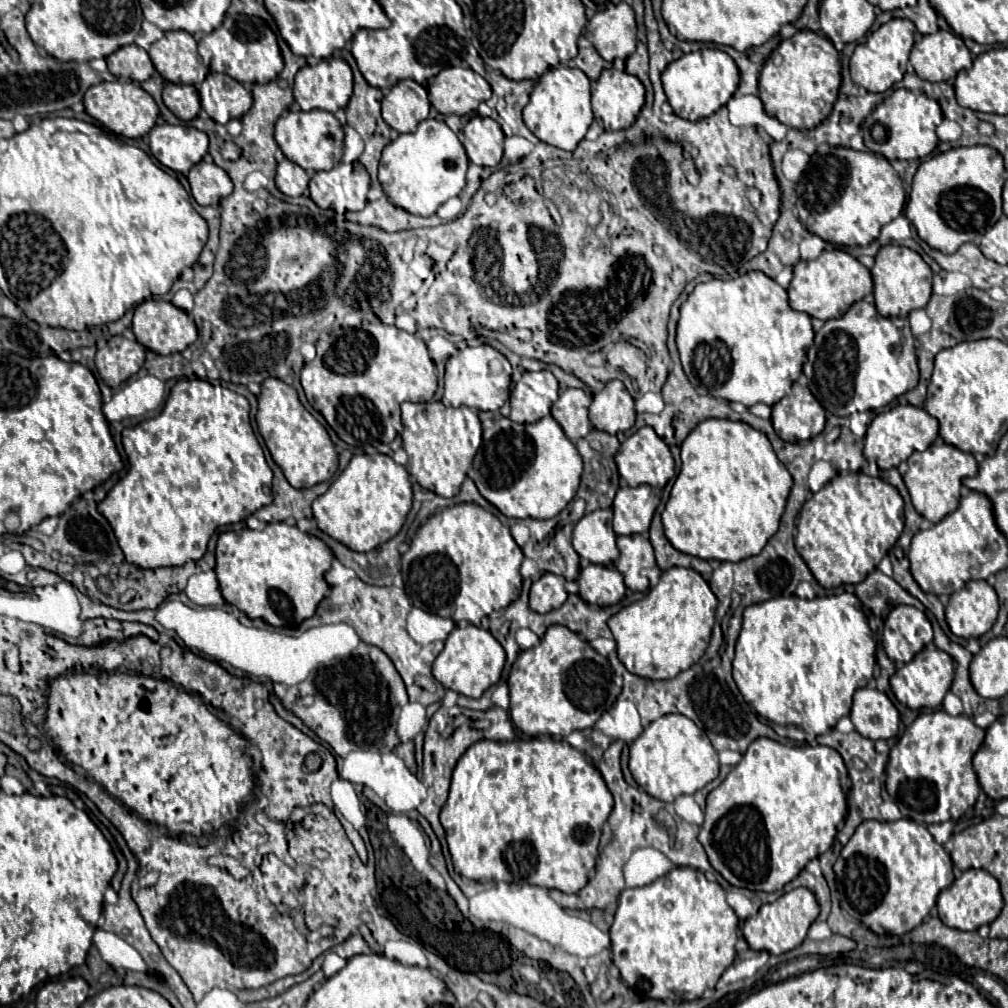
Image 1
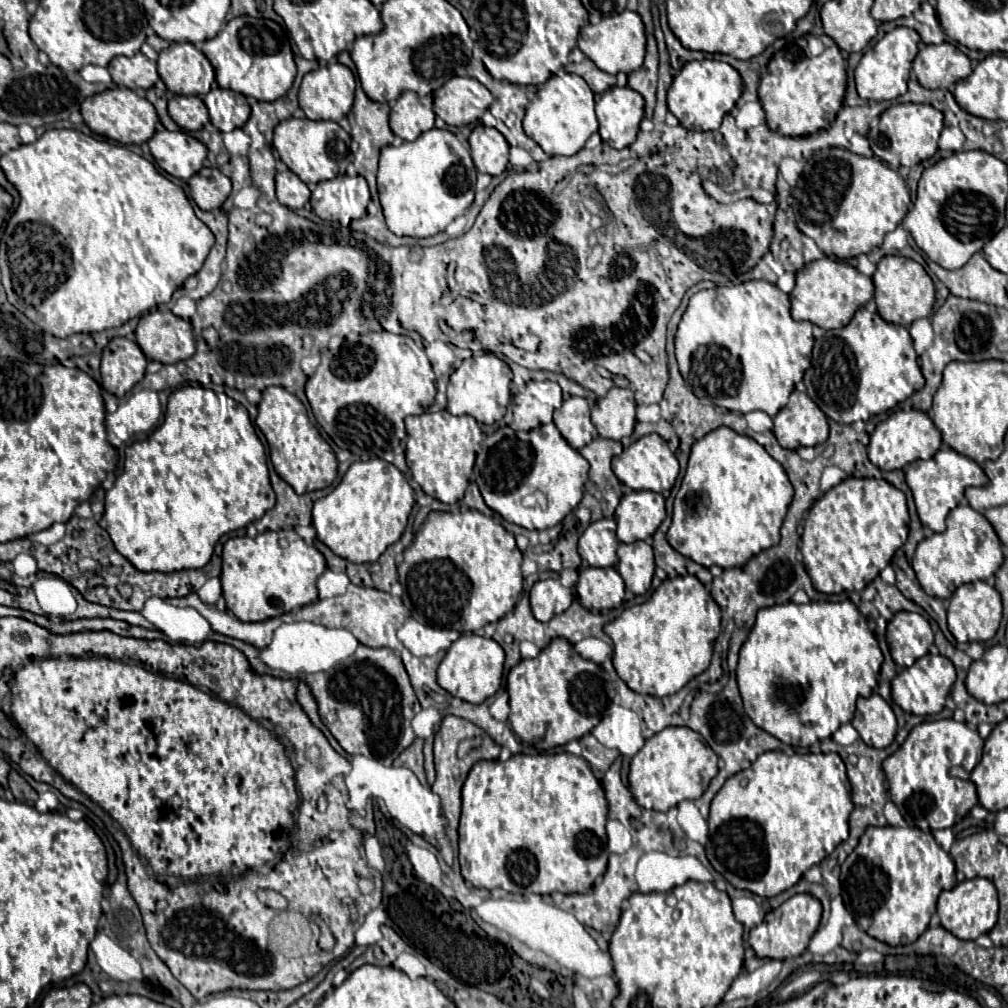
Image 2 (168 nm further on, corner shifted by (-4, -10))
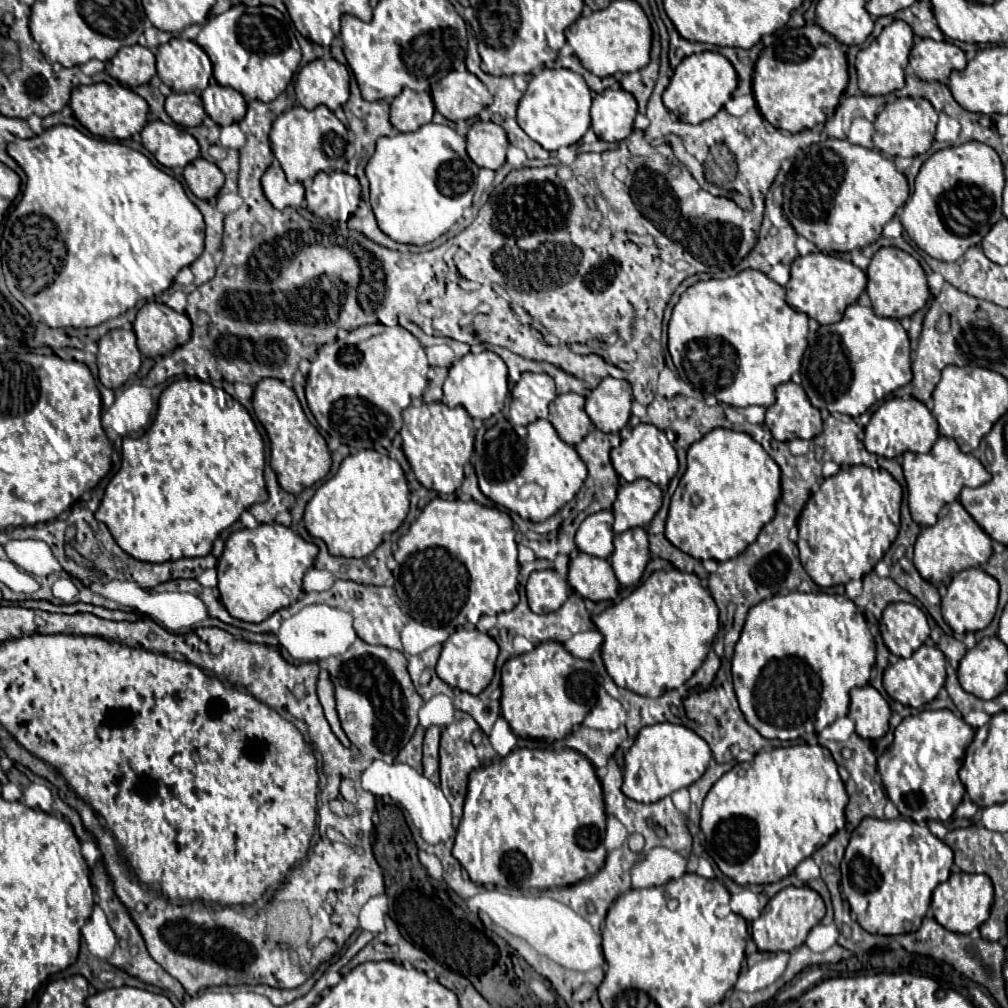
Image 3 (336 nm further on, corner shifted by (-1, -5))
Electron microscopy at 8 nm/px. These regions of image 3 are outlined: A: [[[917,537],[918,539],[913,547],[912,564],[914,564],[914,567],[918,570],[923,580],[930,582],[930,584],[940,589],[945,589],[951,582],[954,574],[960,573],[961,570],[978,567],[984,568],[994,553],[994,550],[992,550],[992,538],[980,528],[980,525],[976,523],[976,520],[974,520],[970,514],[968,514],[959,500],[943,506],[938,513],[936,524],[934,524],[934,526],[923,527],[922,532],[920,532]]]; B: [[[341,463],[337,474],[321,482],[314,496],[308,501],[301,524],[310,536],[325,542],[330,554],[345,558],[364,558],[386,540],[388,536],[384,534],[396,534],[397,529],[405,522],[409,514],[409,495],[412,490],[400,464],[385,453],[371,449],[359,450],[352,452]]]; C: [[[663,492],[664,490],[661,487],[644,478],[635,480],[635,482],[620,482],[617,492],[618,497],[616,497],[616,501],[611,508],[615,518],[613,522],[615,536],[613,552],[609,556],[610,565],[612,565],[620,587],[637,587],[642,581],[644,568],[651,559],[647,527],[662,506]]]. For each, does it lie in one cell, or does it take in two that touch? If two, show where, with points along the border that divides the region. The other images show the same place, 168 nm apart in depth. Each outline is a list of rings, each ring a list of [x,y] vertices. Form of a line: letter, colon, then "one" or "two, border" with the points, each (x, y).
A: one
B: one
C: two, border (646, 529), (644, 527), (632, 527), (615, 534)

